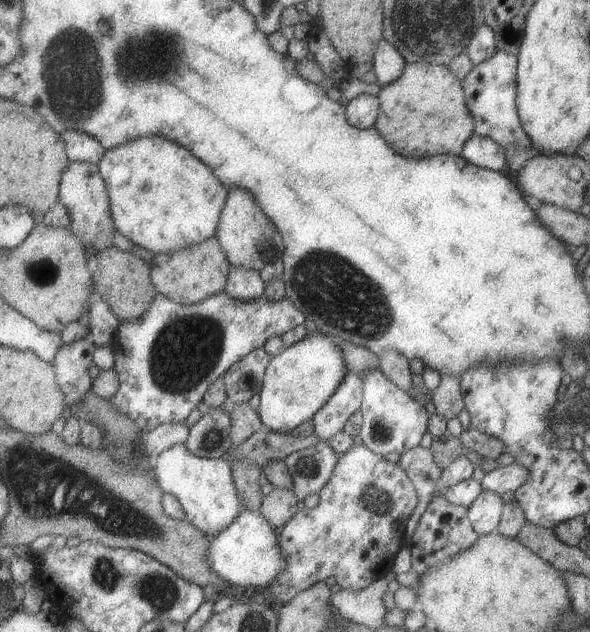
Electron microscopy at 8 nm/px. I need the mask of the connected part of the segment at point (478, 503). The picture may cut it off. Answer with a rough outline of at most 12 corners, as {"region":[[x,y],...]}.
{"region":[[482,489],[468,506],[478,535],[497,532],[502,498]]}

